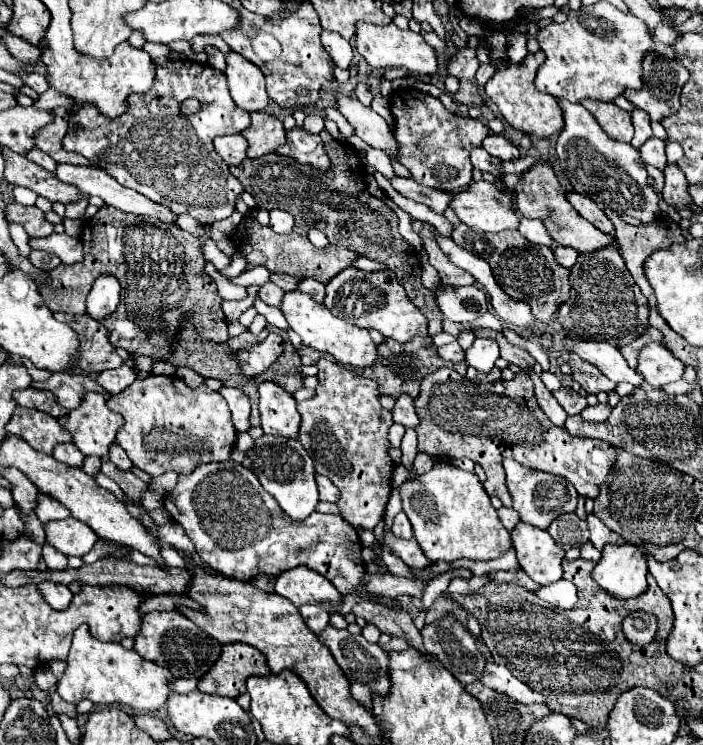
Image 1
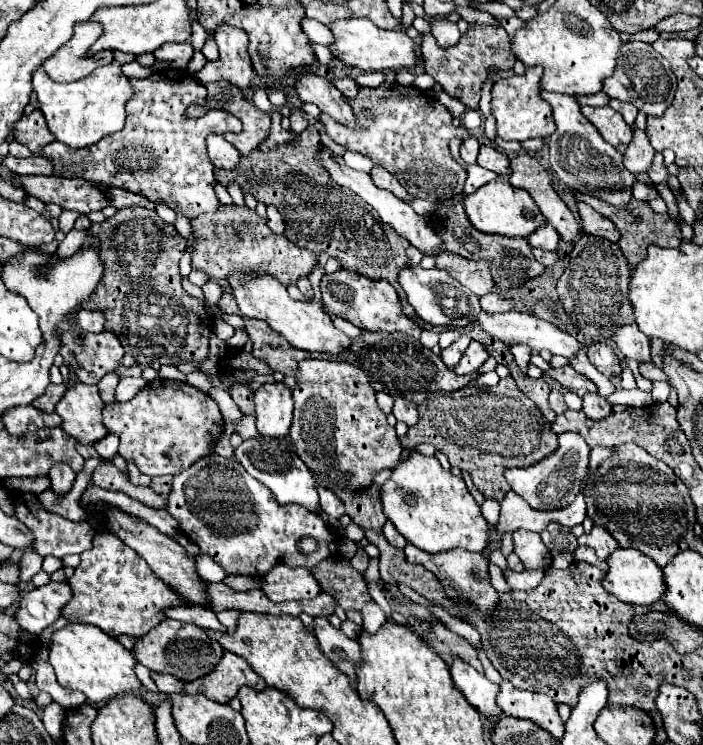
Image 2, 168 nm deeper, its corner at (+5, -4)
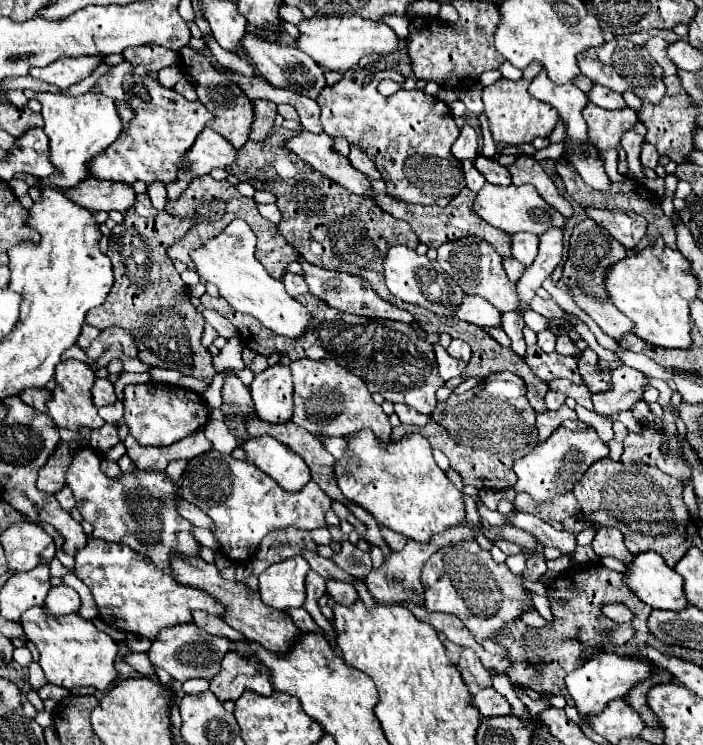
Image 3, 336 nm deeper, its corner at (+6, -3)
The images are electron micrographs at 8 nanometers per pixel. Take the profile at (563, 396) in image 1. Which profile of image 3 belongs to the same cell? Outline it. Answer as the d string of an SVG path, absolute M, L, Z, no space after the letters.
M547 391L547 395L545 395L545 405L547 405L549 411L559 409L563 403L565 403L565 395L563 395L563 393L559 393L559 391Z

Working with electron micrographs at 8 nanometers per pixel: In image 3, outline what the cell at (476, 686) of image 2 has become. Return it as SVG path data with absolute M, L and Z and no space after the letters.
M483 689L477 695L473 695L473 705L479 709L481 715L493 717L493 715L509 715L511 707L507 699L497 693L495 689Z

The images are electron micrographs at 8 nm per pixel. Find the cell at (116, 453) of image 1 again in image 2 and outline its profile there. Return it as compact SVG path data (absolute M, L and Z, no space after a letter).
M108 434L106 438L102 438L102 440L96 444L96 452L98 452L104 460L114 460L116 450L118 450L118 438L116 438L116 434Z

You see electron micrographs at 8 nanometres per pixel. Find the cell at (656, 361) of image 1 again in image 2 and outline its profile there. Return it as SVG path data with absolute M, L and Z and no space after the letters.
M636 324L622 326L620 330L616 330L616 336L612 340L618 346L618 350L628 360L634 360L638 366L652 360L650 358L650 338L644 332L640 332Z

